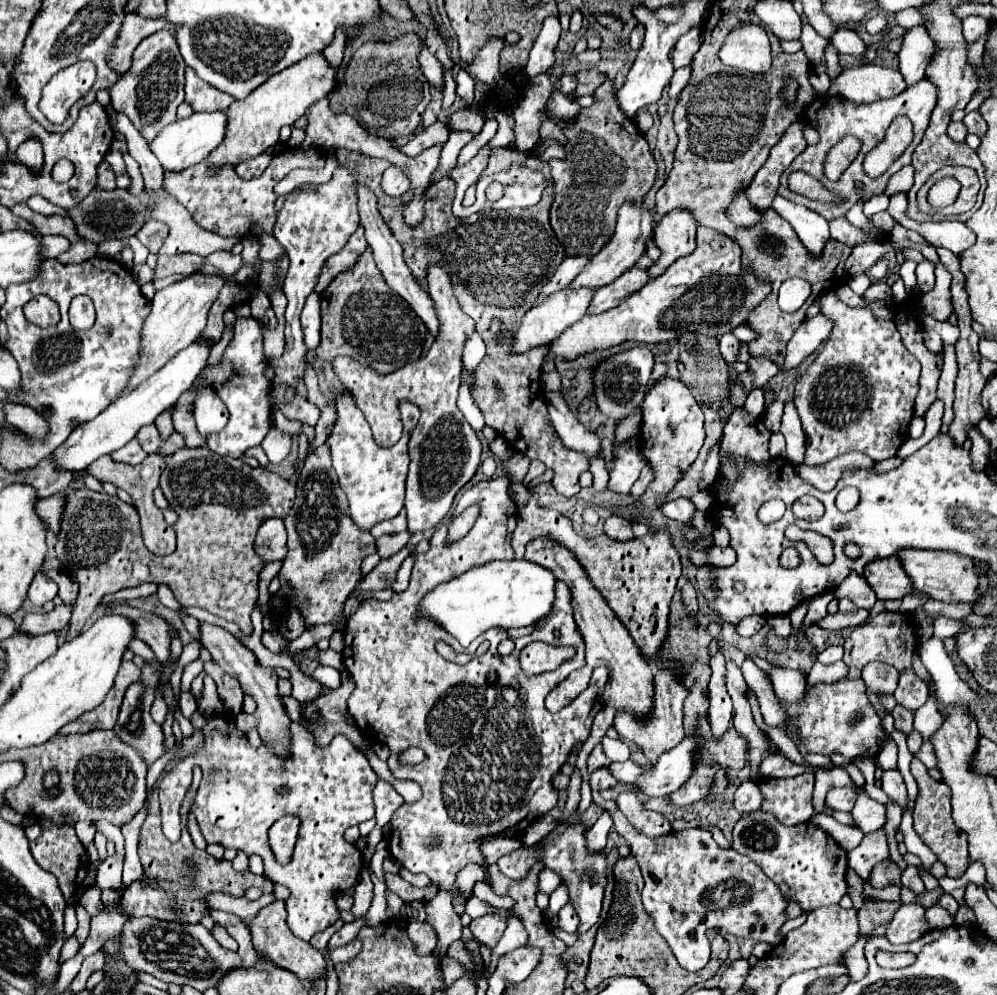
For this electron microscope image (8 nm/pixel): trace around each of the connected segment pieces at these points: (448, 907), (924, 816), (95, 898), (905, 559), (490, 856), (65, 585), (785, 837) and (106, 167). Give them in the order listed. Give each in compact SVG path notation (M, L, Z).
M440 891L432 901L426 903L426 921L434 927L438 945L434 949L434 957L440 963L446 955L446 949L452 941L460 939L462 923L454 909L454 895L452 891Z
M912 759L912 775L918 783L918 797L914 807L914 829L920 839L934 851L938 861L942 861L948 869L948 877L960 877L968 867L968 841L964 831L960 831L952 821L952 807L950 807L950 789L942 781L936 781L928 775L928 769L922 761Z
M95 886L88 887L79 902L91 916L98 915L104 909L101 901L101 890Z
M900 549L896 557L906 569L916 591L928 593L932 599L940 599L940 601L976 603L980 599L980 593L976 593L978 573L970 557L964 557L960 553L948 553L948 551L920 551L920 549Z
M496 837L492 841L482 843L480 847L482 854L486 857L486 861L488 863L496 863L498 857L510 853L512 849L522 847L522 841L518 837L516 839L512 839L512 837Z
M50 571L50 577L60 585L60 599L66 603L74 603L76 593L78 593L78 583L74 579L70 579L68 575L58 573L58 571L54 571L54 573Z
M756 811L742 815L732 835L732 847L760 865L784 893L784 899L798 903L802 911L836 905L846 895L846 851L832 839L830 833L814 827L812 823L786 827L778 823L774 815Z
M106 161L98 167L96 189L102 189L102 191L112 191L112 189L116 189L116 183L114 183L114 171L112 171L110 163L106 163Z

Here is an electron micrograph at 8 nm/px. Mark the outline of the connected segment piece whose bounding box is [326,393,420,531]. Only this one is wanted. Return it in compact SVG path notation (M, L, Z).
M344 393L344 397L336 397L334 405L338 419L332 425L326 445L330 447L330 457L340 479L340 489L348 497L350 517L354 525L370 531L376 523L396 517L404 505L404 485L408 475L408 441L412 429L420 419L420 409L416 409L416 405L412 405L410 401L400 401L400 415L404 421L402 439L394 447L382 449L374 445L370 425L364 413L360 413L356 399L350 393Z

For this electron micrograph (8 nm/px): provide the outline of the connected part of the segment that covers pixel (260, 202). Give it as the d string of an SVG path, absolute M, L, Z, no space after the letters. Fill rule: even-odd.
M286 149L272 157L270 165L266 167L266 175L244 181L236 175L232 167L208 167L208 161L202 161L194 167L188 167L180 173L164 173L164 189L180 201L190 213L192 219L212 233L220 233L220 237L244 237L254 235L260 237L262 233L272 235L274 223L276 223L276 195L274 185L288 175L292 169L308 167L308 169L322 169L324 167L324 151L322 149Z

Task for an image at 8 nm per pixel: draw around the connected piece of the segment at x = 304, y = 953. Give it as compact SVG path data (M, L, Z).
M276 899L274 903L266 905L264 909L258 911L258 915L248 923L248 929L252 933L252 941L254 941L254 949L262 955L272 959L276 965L296 973L300 979L316 979L320 975L326 973L326 963L324 957L318 949L314 949L310 943L300 941L298 937L292 935L292 931L286 925L286 901Z

